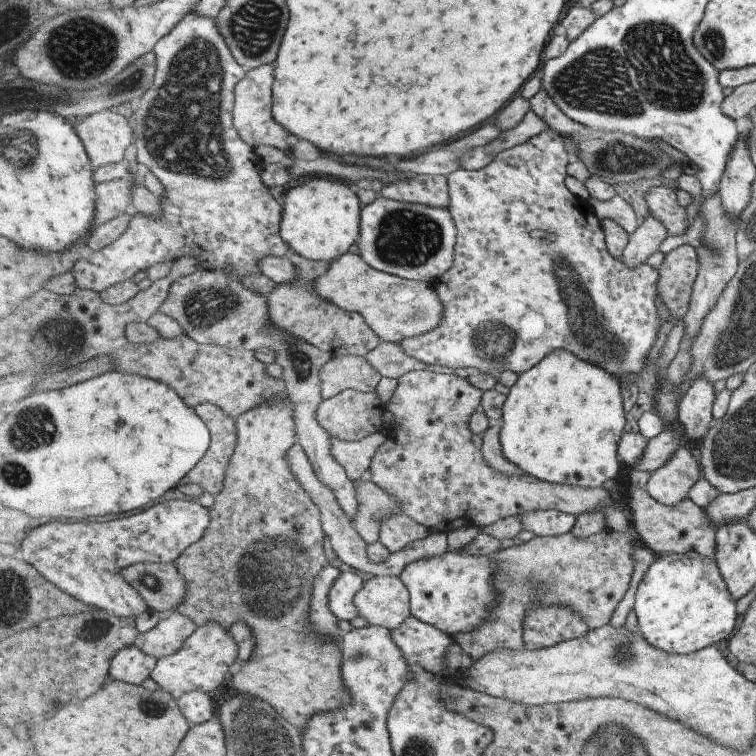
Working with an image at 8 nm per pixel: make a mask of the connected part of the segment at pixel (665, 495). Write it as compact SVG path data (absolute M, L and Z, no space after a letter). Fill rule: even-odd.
M681 445L665 466L651 473L646 489L667 506L682 504L687 492L703 478L701 462L691 454L691 447Z

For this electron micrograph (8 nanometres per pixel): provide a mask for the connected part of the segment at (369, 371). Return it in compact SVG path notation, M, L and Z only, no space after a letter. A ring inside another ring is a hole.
M339 355L322 368L322 395L332 399L335 395L355 389L364 393L378 390L382 374L361 355Z

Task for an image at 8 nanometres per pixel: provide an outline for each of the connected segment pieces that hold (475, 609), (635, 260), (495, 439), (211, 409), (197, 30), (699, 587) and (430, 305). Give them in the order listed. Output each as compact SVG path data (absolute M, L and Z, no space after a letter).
M448 551L431 558L416 560L408 564L399 576L410 589L410 605L412 615L427 624L436 626L439 630L454 637L455 635L472 633L486 624L492 609L496 608L498 596L496 595L496 560L493 555L475 556L465 553Z
M650 213L643 224L630 236L622 260L633 269L643 266L660 251L662 242L670 235L666 225Z
M499 426L489 427L487 432L484 432L483 445L481 450L483 451L486 461L501 474L509 476L515 475L529 475L523 469L515 466L505 455L500 441L500 434L502 428Z
M199 404L193 410L207 424L207 427L210 428L211 445L203 461L199 462L199 465L195 466L195 469L190 474L187 474L187 477L183 478L180 484L195 484L203 488L205 492L215 496L223 490L226 482L226 474L234 456L236 446L238 445L238 421L226 410L221 410L215 404Z
M195 6L191 10L191 14L187 14L187 18L183 18L183 22L155 46L154 52L158 59L158 66L154 85L151 86L149 92L135 106L133 118L131 118L136 136L134 140L137 150L136 160L140 162L145 171L150 171L164 185L163 196L165 198L160 202L161 208L163 208L163 218L161 220L153 220L153 218L147 218L145 214L139 214L136 209L132 209L133 220L129 224L127 232L121 238L115 240L113 244L105 246L103 250L93 251L91 257L83 258L74 267L72 273L75 276L75 284L77 284L79 289L102 293L110 289L111 286L119 285L121 282L130 280L135 274L139 274L143 270L147 271L151 269L151 266L159 265L159 262L175 262L177 258L183 258L183 256L197 258L199 268L223 270L231 279L243 283L246 277L263 273L260 269L261 259L265 257L285 257L292 250L292 246L282 237L282 234L279 234L283 220L284 206L281 206L277 202L277 198L271 194L269 186L263 182L261 170L264 163L255 154L254 146L243 140L242 135L239 134L238 127L235 127L234 123L234 106L238 82L241 82L248 75L249 71L237 62L231 47L227 44L226 38L223 38L222 31L219 30L217 20L207 16L201 16L197 10L198 8Z
M679 552L659 556L637 588L634 610L647 642L675 656L688 655L729 639L741 622L737 601L717 562L699 554Z
M351 252L330 263L330 269L314 282L314 291L324 302L362 314L386 343L398 343L425 334L437 328L444 319L444 304L433 283L404 279L377 270L369 266L363 257Z

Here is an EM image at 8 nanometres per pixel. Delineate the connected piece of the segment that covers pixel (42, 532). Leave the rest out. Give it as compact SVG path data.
M169 500L162 504L155 504L148 510L135 514L131 518L123 520L111 520L111 522L59 522L59 520L42 521L42 525L28 533L15 533L9 543L12 549L25 562L35 566L49 582L66 591L73 598L81 600L89 609L98 609L114 617L139 616L148 612L147 602L142 595L123 577L123 571L147 562L147 564L159 564L161 562L174 562L179 559L192 545L195 545L210 528L210 510L201 506L199 502L191 500Z

